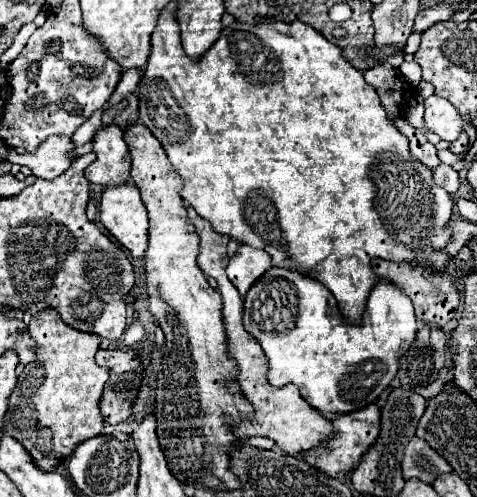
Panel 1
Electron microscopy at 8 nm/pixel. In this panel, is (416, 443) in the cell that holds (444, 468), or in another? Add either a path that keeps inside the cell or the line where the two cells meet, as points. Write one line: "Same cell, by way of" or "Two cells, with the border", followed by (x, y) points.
Same cell, by way of (428, 454)

